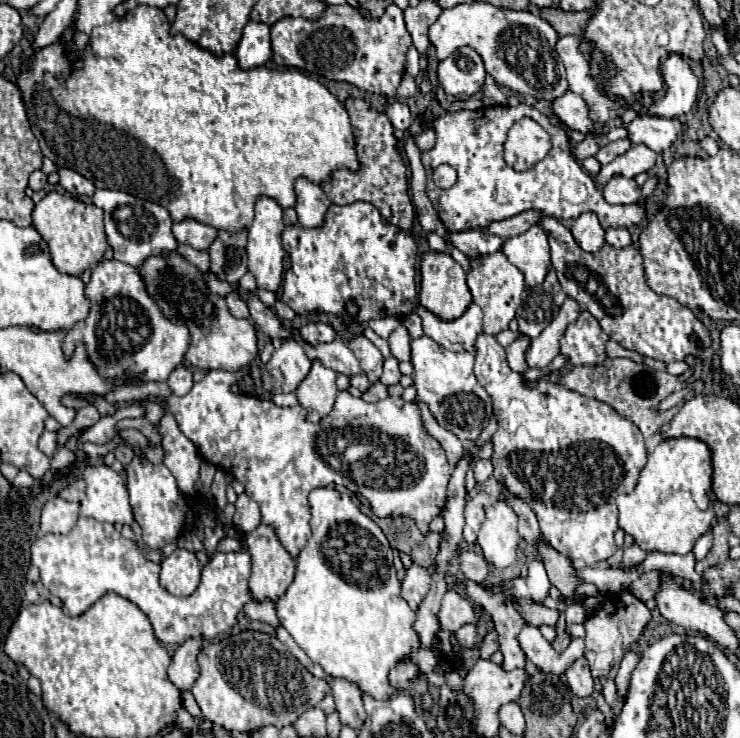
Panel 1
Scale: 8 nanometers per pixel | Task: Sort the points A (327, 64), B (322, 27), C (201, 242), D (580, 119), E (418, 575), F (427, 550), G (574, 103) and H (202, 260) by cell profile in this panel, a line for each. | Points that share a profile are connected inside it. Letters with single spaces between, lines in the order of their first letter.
A B
C
D G
E
F
H

